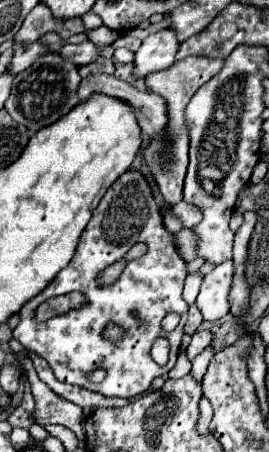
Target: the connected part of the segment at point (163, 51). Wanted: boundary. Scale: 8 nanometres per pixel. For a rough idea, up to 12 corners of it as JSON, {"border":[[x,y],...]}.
{"border":[[175,31],[149,35],[135,53],[133,75],[143,79],[175,63]]}

